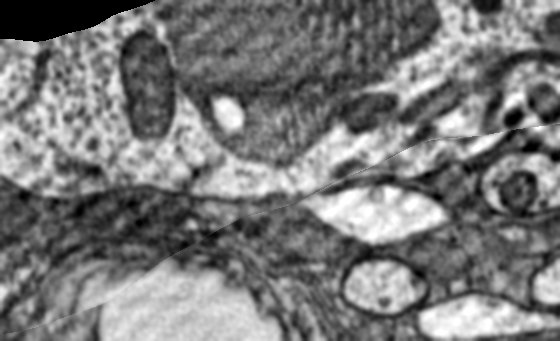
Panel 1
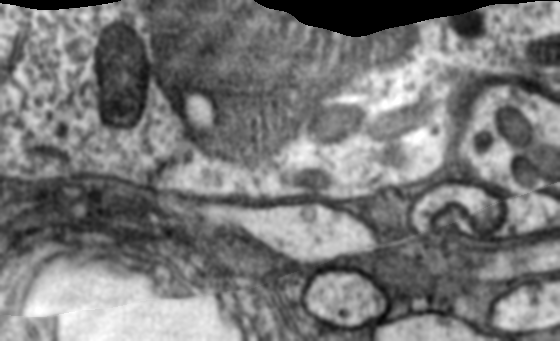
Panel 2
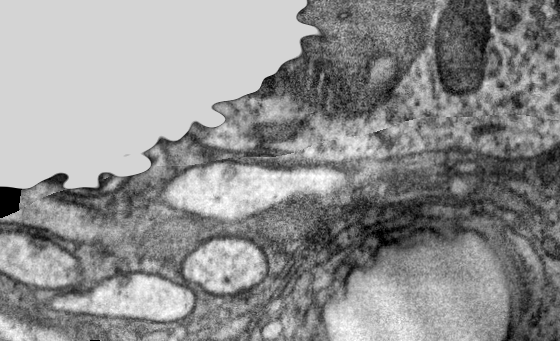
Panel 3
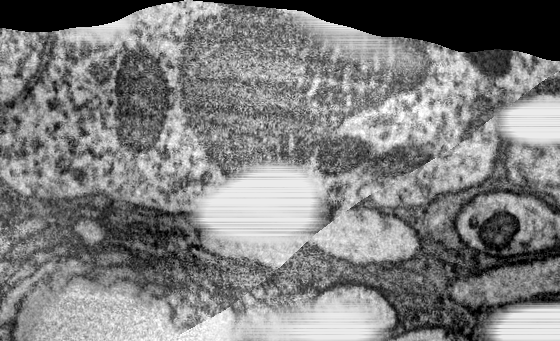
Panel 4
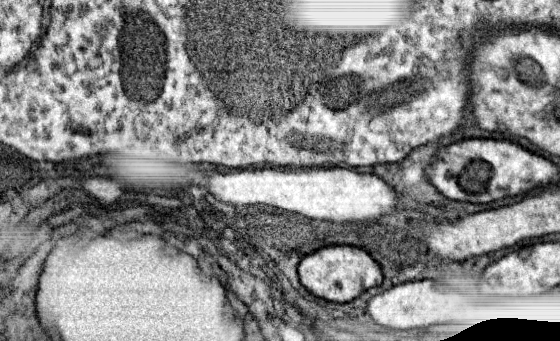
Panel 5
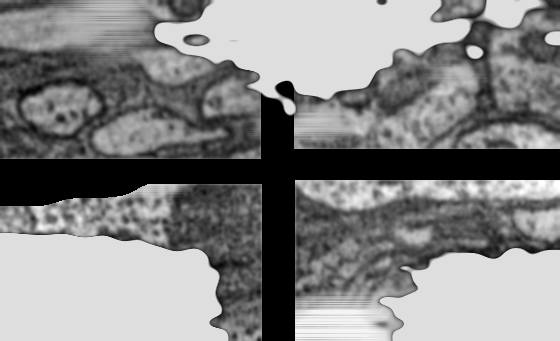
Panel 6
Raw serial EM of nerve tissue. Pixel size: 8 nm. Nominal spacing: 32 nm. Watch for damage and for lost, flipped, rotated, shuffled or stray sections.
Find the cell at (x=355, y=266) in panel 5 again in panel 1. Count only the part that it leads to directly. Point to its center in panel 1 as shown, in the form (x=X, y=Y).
(x=384, y=287)

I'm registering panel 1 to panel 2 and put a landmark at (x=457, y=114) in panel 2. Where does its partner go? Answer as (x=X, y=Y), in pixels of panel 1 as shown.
(x=485, y=94)

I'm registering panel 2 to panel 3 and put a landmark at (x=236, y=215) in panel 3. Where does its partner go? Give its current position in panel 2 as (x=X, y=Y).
(x=298, y=255)

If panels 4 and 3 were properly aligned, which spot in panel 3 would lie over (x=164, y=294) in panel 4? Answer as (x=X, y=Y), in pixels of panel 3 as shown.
(x=383, y=239)

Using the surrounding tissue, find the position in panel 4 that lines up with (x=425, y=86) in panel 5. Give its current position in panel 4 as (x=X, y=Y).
(x=419, y=158)

